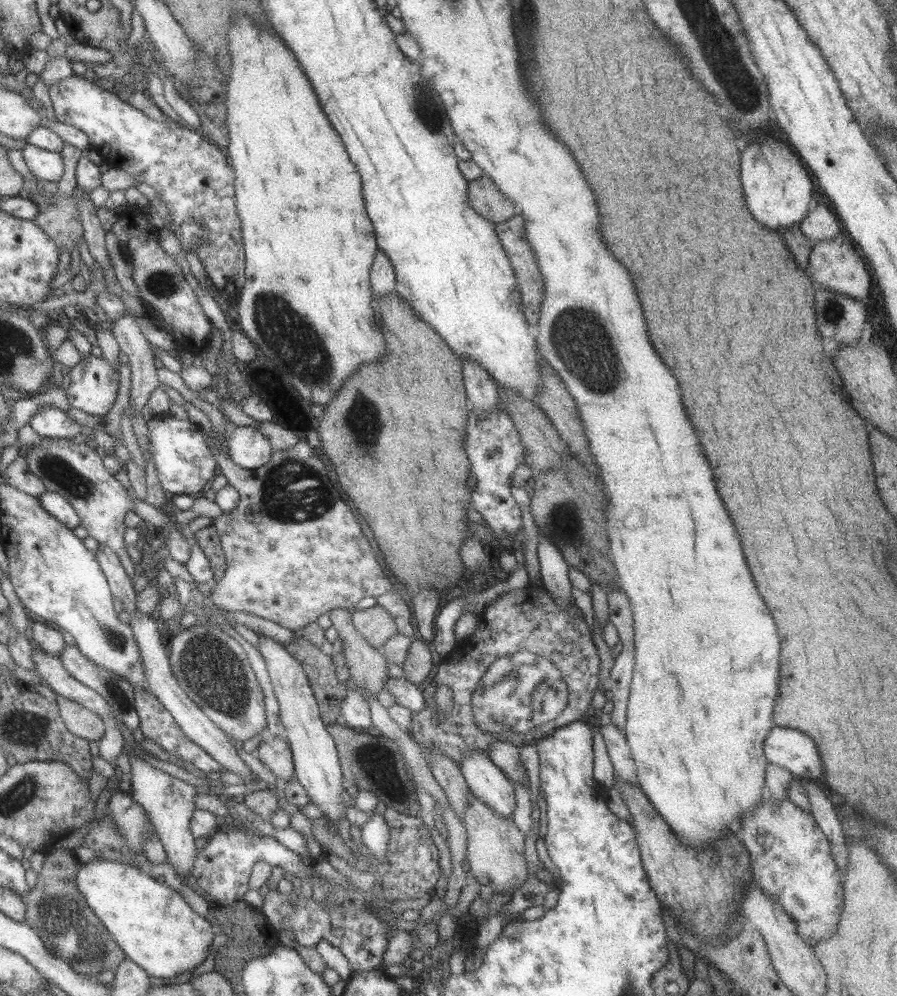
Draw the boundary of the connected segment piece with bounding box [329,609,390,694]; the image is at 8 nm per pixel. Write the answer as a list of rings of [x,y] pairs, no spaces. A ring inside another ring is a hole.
[[[347,609],[330,610],[329,616],[332,627],[341,636],[341,647],[351,674],[350,684],[379,694],[385,688],[386,679],[390,678],[387,658],[356,630]]]

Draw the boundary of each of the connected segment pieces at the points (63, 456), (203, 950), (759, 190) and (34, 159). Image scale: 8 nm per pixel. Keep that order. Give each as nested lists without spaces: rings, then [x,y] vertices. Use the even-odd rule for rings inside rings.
[[[42,436],[39,443],[28,445],[23,453],[32,474],[38,476],[47,491],[56,492],[68,500],[80,517],[81,526],[98,544],[114,550],[124,565],[130,580],[135,580],[138,570],[125,548],[126,514],[130,511],[148,512],[144,503],[138,502],[130,490],[112,475],[103,464],[103,454],[84,443],[72,444],[74,439]]]
[[[95,858],[79,866],[75,885],[127,959],[146,970],[148,976],[167,979],[184,972],[196,974],[197,966],[203,964],[208,957],[212,943],[219,943],[212,924],[203,916],[196,914],[180,892],[166,883],[161,884],[149,874],[142,874],[139,867]]]
[[[770,136],[749,139],[750,144],[741,155],[742,186],[748,208],[756,222],[782,233],[786,227],[801,223],[811,211],[814,203],[814,176],[806,172],[808,169],[786,141]]]
[[[26,143],[21,149],[24,160],[34,176],[58,183],[64,174],[64,163],[60,153],[50,152],[43,148]]]

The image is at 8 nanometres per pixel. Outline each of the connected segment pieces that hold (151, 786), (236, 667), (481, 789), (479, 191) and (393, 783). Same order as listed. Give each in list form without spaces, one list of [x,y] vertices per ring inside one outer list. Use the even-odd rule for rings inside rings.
[[[132,757],[130,762],[130,788],[126,794],[144,807],[155,826],[157,836],[162,841],[167,862],[175,868],[179,878],[182,878],[183,884],[188,886],[185,876],[189,876],[193,871],[194,861],[198,854],[194,845],[196,844],[195,836],[190,830],[190,823],[194,811],[197,809],[194,804],[194,797],[197,795],[196,787],[151,766],[140,757]]]
[[[200,620],[188,628],[179,629],[172,635],[169,650],[172,674],[180,688],[230,739],[244,743],[260,732],[266,733],[267,714],[262,685],[245,648],[222,631],[220,624]]]
[[[471,752],[461,760],[461,771],[471,792],[504,818],[512,818],[517,798],[513,782],[487,753]]]
[[[486,173],[469,181],[467,189],[472,208],[491,223],[501,223],[518,214],[515,202],[500,192],[499,186]]]
[[[337,723],[327,724],[327,729],[335,741],[346,783],[356,784],[360,791],[367,790],[376,794],[387,808],[393,808],[408,816],[419,816],[420,804],[416,789],[404,769],[399,746],[392,739],[373,731],[351,729]]]

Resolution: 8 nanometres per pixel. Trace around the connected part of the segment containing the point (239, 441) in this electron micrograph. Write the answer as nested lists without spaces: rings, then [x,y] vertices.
[[[231,427],[227,444],[231,460],[250,471],[265,466],[273,454],[273,446],[258,427]]]

